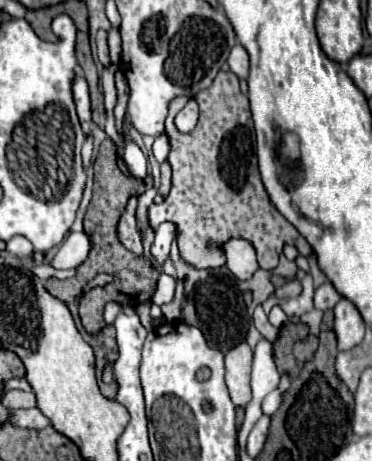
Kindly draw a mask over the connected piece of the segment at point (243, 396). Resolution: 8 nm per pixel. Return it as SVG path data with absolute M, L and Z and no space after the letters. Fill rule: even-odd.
M241 342L229 354L225 354L225 368L227 368L227 388L235 406L245 408L251 400L251 358L253 352L247 342Z

